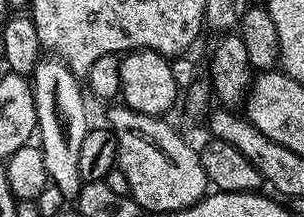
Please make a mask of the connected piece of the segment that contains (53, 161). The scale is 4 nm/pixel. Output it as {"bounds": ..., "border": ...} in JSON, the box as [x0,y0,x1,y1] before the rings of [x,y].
{"bounds":[29,56,89,196],"border":[[[58,56],[40,57],[29,77],[37,104],[37,144],[45,156],[45,172],[53,185],[63,190],[64,195],[74,196],[78,194],[81,185],[81,144],[85,141],[89,129],[87,106],[83,103],[84,87],[80,79]]]}

